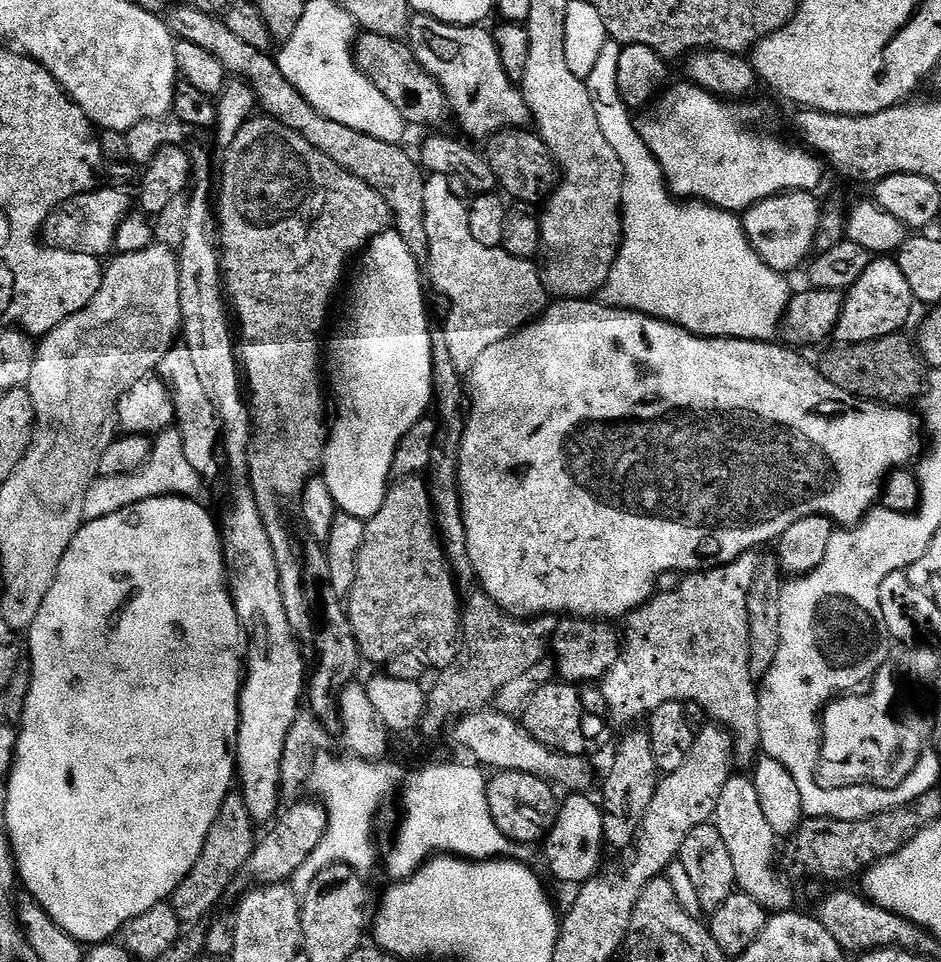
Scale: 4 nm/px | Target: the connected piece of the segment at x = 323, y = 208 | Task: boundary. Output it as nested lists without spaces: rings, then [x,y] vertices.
[[[263,114],[257,115],[251,120],[242,126],[242,130],[238,130],[238,136],[234,138],[234,142],[229,146],[229,148],[223,153],[224,156],[224,169],[219,169],[218,172],[218,247],[222,253],[222,279],[224,281],[224,287],[226,289],[227,299],[230,301],[231,311],[234,313],[235,323],[238,325],[238,360],[242,365],[242,376],[246,381],[246,396],[250,401],[250,411],[252,414],[252,443],[247,451],[248,454],[248,482],[252,485],[252,493],[254,498],[258,502],[258,510],[262,514],[262,522],[266,526],[266,534],[270,538],[270,546],[274,550],[274,562],[278,566],[278,586],[282,590],[282,606],[286,608],[286,618],[290,622],[292,631],[296,633],[297,637],[301,641],[307,642],[311,641],[314,636],[314,604],[308,601],[308,592],[309,589],[306,587],[304,582],[304,565],[302,563],[301,553],[298,551],[298,544],[292,541],[292,532],[288,529],[288,520],[284,517],[284,500],[295,501],[297,497],[303,493],[304,488],[311,482],[311,480],[321,471],[322,465],[324,463],[324,447],[328,445],[328,433],[330,431],[330,420],[329,417],[324,417],[324,388],[320,385],[320,364],[322,368],[322,348],[320,352],[320,331],[324,328],[324,323],[328,320],[328,307],[332,304],[332,295],[336,292],[336,287],[340,284],[340,279],[344,276],[344,267],[348,264],[348,259],[352,255],[363,253],[364,249],[368,247],[368,244],[374,239],[378,234],[389,231],[390,225],[393,223],[392,219],[392,210],[386,198],[382,198],[382,194],[378,194],[378,190],[374,190],[374,186],[366,186],[366,182],[362,182],[362,178],[354,178],[354,174],[350,174],[346,170],[342,170],[342,166],[338,166],[338,162],[333,162],[330,158],[326,158],[326,154],[322,154],[322,150],[314,150],[314,146],[310,146],[310,142],[306,142],[306,138],[302,138],[299,132],[290,130],[284,124],[281,124],[279,120],[273,120]]]

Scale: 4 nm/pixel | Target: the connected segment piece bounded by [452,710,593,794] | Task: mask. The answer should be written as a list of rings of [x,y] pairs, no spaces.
[[[481,710],[460,717],[453,728],[456,728],[452,732],[453,738],[473,756],[471,759],[477,765],[485,769],[534,774],[557,789],[565,788],[563,791],[568,794],[584,794],[589,791],[593,761],[586,756],[562,754],[550,750],[550,746],[542,746],[542,742],[538,742],[524,729],[519,719],[495,710]]]

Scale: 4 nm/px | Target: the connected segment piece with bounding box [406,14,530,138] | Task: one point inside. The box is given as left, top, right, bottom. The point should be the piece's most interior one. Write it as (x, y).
(463, 59)

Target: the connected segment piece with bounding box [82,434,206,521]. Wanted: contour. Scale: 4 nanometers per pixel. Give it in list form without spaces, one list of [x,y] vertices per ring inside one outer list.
[[[160,434],[152,440],[152,452],[148,461],[134,474],[121,476],[100,476],[92,481],[90,490],[86,490],[86,503],[82,506],[85,521],[101,520],[118,510],[126,510],[135,504],[146,502],[159,496],[199,497],[206,487],[206,481],[190,466],[185,455],[183,440],[178,434]]]

